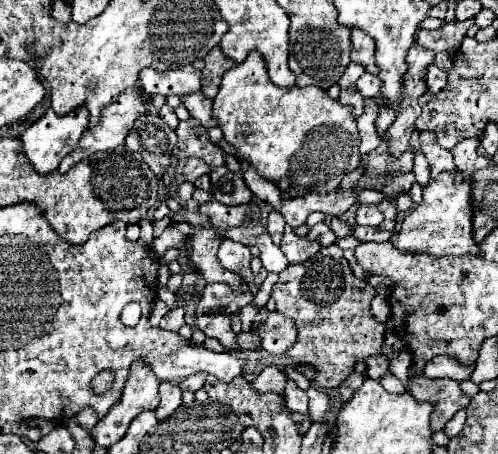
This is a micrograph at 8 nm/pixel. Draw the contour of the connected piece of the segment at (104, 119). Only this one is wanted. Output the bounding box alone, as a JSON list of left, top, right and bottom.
[59,89,147,173]

